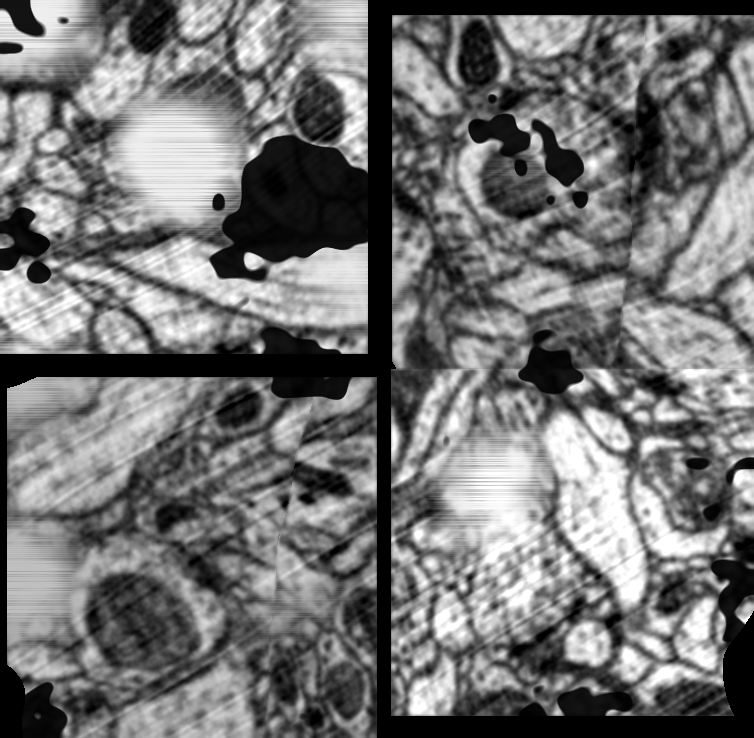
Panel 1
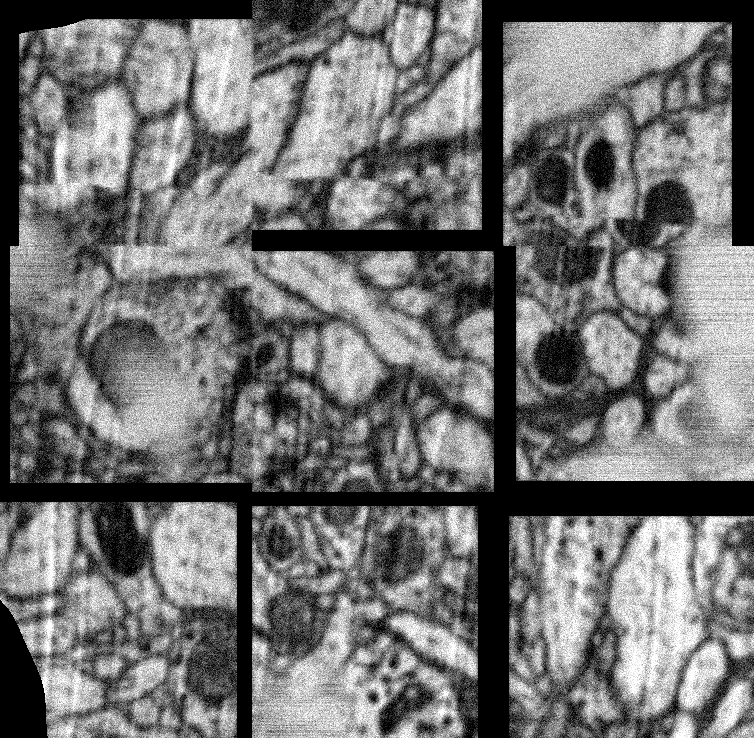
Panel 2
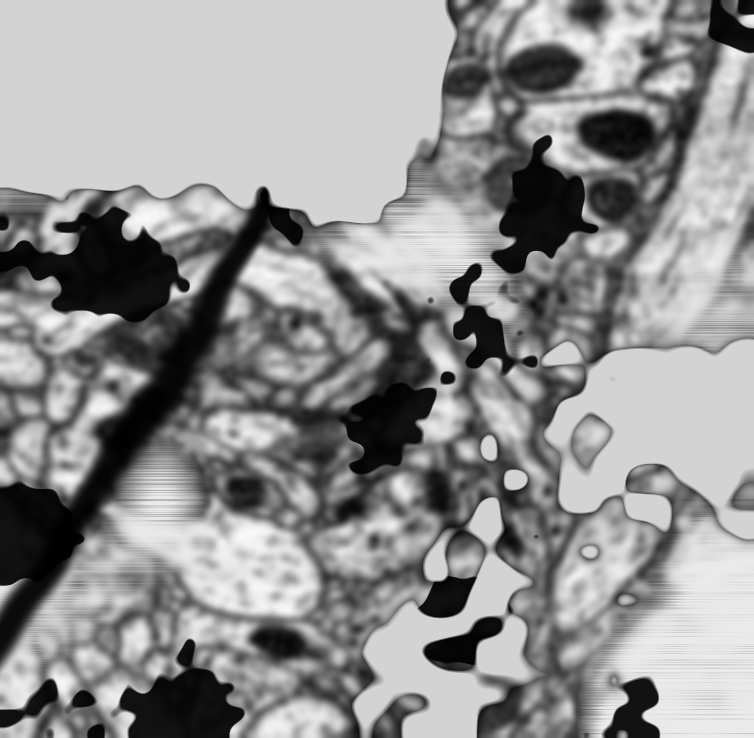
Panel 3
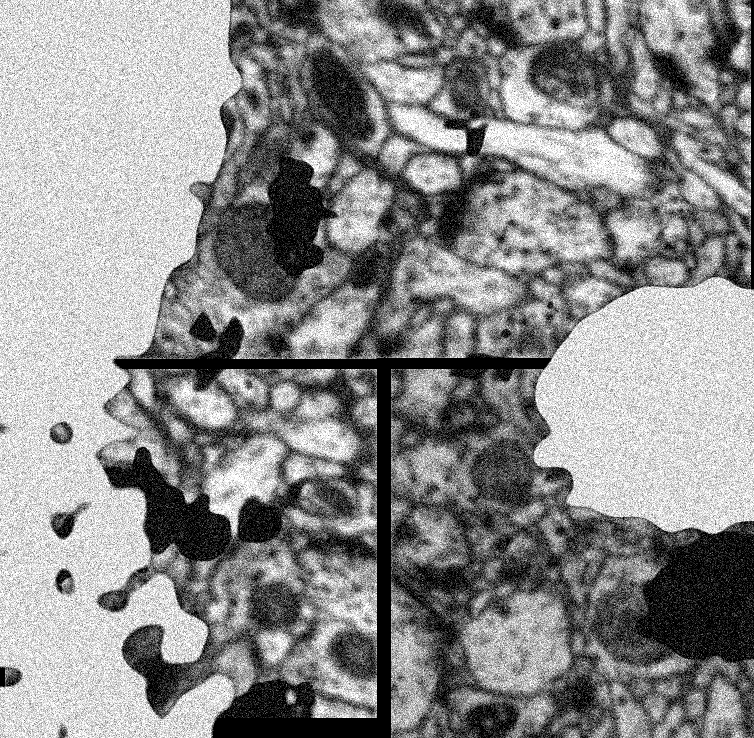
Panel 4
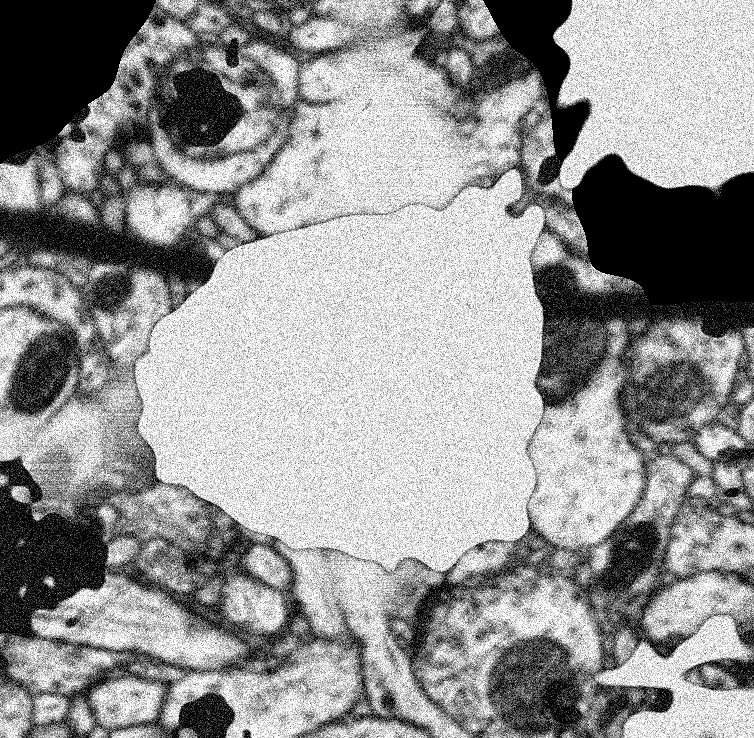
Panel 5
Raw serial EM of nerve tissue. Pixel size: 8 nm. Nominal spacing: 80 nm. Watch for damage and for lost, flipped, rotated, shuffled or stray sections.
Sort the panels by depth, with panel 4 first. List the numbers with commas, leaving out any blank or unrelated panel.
4, 1, 2, 5, 3

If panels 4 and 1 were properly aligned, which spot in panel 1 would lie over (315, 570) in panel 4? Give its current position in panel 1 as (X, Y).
(608, 211)

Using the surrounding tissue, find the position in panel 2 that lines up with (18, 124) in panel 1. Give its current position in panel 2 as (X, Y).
(375, 327)

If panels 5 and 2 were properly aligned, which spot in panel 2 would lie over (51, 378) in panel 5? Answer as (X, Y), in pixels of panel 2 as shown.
(629, 228)

